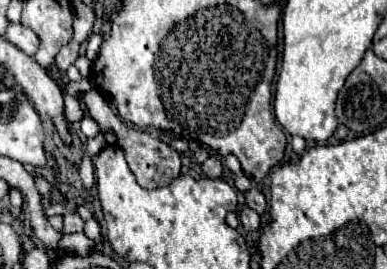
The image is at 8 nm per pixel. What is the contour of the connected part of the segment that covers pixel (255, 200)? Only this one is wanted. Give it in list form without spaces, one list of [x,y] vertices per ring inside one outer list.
[[[251,187],[251,189],[245,191],[243,195],[245,195],[245,203],[247,203],[251,209],[255,209],[257,213],[263,213],[263,211],[265,211],[267,203],[265,203],[265,197],[263,197],[263,193],[261,193],[259,189]]]

